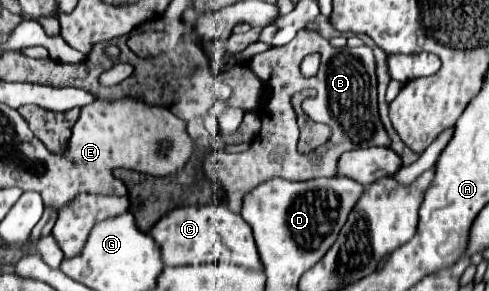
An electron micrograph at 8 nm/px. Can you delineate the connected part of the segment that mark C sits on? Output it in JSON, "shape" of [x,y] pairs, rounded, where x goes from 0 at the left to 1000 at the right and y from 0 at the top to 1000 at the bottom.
{"shape":[[[391,704],[391,711],[354,718],[317,766],[317,780],[309,787],[309,814],[325,842],[325,863],[342,911],[411,911],[411,904],[448,904],[452,897],[452,904],[489,911],[489,918],[501,918],[513,931],[538,924],[513,780],[501,766],[501,753],[493,739],[468,725],[468,711],[460,711],[460,704],[415,704],[415,711]]]}

